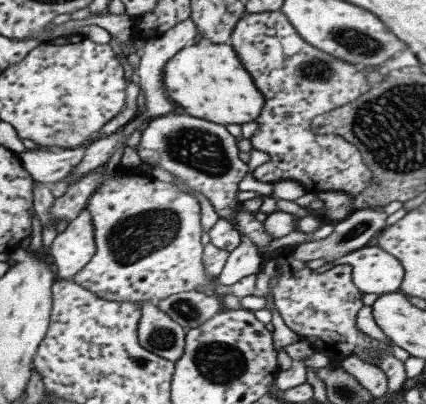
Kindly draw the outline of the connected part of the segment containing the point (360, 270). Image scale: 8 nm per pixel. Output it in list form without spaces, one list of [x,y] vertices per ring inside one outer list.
[[[368,247],[340,256],[313,270],[321,274],[337,264],[349,264],[352,284],[364,294],[389,294],[399,291],[403,268],[391,254],[378,247]]]

